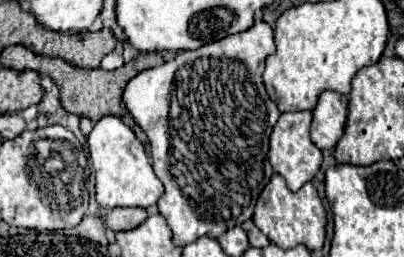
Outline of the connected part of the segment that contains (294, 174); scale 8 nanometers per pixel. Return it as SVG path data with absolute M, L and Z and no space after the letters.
M310 110L284 112L284 114L280 114L280 118L272 130L272 136L270 136L270 154L268 154L270 164L272 164L274 172L286 180L286 184L292 192L296 192L306 182L310 182L322 164L322 152L310 140L310 122L312 122Z

